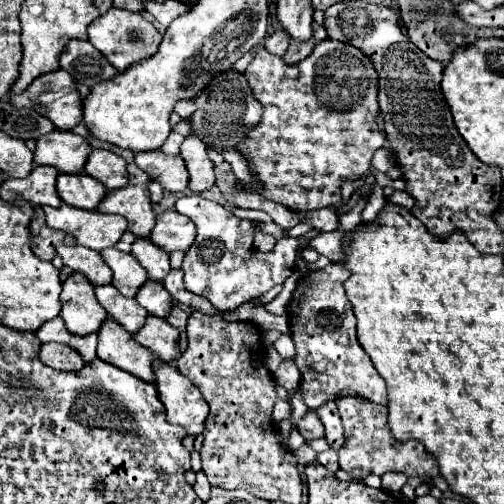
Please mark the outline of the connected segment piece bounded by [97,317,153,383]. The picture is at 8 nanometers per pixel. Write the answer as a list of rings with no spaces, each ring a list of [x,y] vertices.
[[[107,317],[107,321],[99,327],[97,357],[127,373],[133,373],[135,377],[143,377],[143,381],[153,383],[153,353],[139,345],[133,335],[111,317]]]

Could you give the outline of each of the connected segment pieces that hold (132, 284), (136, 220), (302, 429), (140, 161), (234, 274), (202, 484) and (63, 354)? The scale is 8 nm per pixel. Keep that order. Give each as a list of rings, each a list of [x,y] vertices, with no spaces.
[[[107,247],[101,251],[105,263],[113,269],[113,285],[125,297],[135,297],[139,287],[147,281],[147,271],[131,253],[123,253],[117,247]]]
[[[125,185],[109,191],[97,207],[101,213],[119,213],[127,219],[129,231],[137,237],[149,237],[155,225],[153,205],[149,201],[147,185]]]
[[[307,411],[299,421],[297,421],[297,431],[309,441],[309,439],[321,439],[323,437],[323,423],[319,421],[315,411]]]
[[[161,149],[135,153],[135,165],[145,171],[153,181],[161,183],[167,191],[185,191],[189,173],[181,155],[167,155]]]
[[[187,195],[177,201],[177,211],[187,215],[195,227],[197,237],[183,259],[185,289],[207,297],[215,309],[233,311],[239,305],[259,297],[275,285],[281,285],[293,273],[293,261],[297,259],[297,243],[310,240],[320,234],[316,229],[298,238],[279,239],[269,253],[255,251],[253,247],[253,223],[235,217],[223,205],[217,205],[201,195]]]
[[[197,471],[197,483],[193,485],[193,489],[195,489],[195,493],[199,495],[201,501],[207,501],[207,499],[209,499],[211,485],[209,485],[209,481],[207,481],[207,477],[205,477],[203,471]]]
[[[43,343],[41,345],[41,353],[39,353],[41,361],[53,369],[59,371],[79,371],[85,361],[83,357],[69,345],[61,345],[61,343]]]

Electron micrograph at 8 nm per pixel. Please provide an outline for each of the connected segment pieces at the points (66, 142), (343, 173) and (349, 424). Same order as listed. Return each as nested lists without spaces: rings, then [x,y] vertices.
[[[51,131],[37,139],[33,151],[35,165],[51,165],[61,173],[81,173],[91,153],[91,145],[71,131]]]
[[[327,39],[317,43],[307,59],[287,65],[279,63],[279,57],[271,55],[265,47],[259,47],[243,75],[253,97],[263,105],[263,115],[253,129],[245,131],[237,149],[247,159],[251,175],[263,183],[261,197],[281,203],[289,211],[337,207],[341,203],[341,185],[361,179],[369,171],[373,153],[385,145],[377,125],[377,75],[369,57],[351,45]]]
[[[339,397],[337,407],[347,437],[347,445],[339,449],[339,463],[343,471],[361,479],[365,479],[371,473],[383,475],[389,471],[399,471],[405,473],[407,477],[419,477],[423,481],[429,481],[431,477],[439,475],[439,469],[435,469],[435,459],[423,453],[423,445],[419,445],[417,441],[405,441],[405,443],[393,441],[387,425],[387,407],[375,405],[359,397]]]

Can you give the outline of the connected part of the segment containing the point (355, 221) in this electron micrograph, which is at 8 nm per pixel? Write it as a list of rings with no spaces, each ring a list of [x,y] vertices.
[[[361,199],[354,208],[339,217],[338,231],[347,232],[353,230],[361,223],[361,212],[366,205],[366,199]]]

